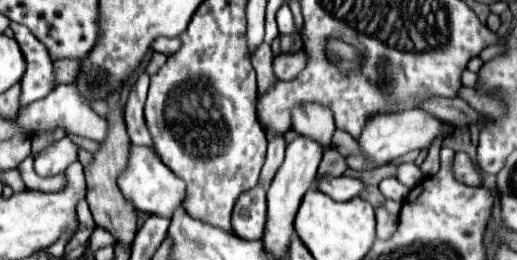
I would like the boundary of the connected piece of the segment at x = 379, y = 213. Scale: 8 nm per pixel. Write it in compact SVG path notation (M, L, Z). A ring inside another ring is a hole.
M376 209L376 235L378 239L390 239L390 235L396 231L398 219L390 215L384 209Z

